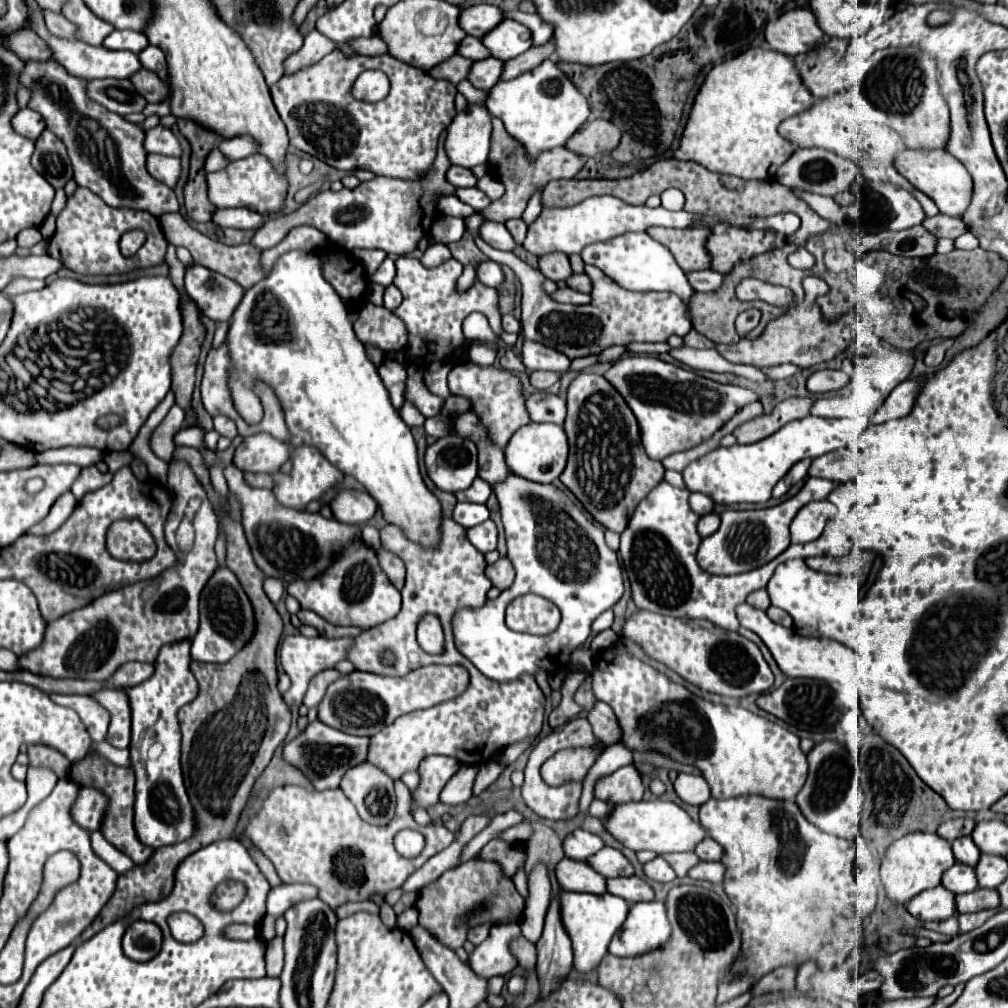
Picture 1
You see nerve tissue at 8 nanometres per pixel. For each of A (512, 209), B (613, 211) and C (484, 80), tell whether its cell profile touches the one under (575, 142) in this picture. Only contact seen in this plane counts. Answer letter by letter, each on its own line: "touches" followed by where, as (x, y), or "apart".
A: touches (574, 152)
B: apart
C: apart

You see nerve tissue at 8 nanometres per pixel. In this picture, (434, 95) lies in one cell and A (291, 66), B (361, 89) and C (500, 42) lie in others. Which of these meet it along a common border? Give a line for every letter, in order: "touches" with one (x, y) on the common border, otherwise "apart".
A: touches (321, 59)
B: touches (371, 101)
C: apart

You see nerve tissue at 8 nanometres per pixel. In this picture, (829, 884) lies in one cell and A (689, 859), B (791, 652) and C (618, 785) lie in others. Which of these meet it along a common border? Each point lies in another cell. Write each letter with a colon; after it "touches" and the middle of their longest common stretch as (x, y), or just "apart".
A: apart
B: apart
C: apart

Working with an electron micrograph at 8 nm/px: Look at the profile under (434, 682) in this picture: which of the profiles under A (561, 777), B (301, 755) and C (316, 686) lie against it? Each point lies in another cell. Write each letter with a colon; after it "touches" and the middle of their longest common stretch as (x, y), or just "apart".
A: apart
B: touches (340, 729)
C: touches (326, 689)

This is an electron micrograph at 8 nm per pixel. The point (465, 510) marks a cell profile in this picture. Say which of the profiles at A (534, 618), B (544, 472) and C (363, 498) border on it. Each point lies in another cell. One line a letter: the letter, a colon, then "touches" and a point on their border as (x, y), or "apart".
A: apart
B: apart
C: apart

